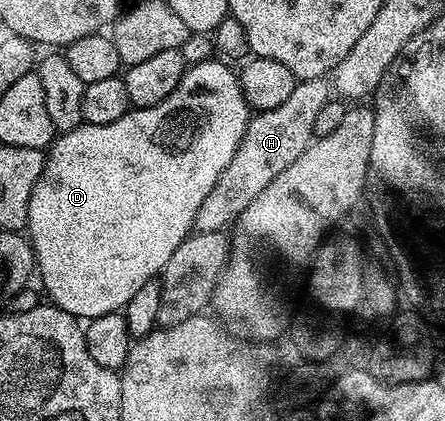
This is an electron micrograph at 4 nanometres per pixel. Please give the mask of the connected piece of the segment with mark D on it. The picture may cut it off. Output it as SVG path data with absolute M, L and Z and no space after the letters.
M218 58L189 65L185 74L180 78L176 90L172 90L172 94L168 94L164 102L151 108L134 108L127 112L124 118L116 122L108 122L108 126L96 126L83 122L76 130L61 133L50 145L46 152L46 165L42 167L42 173L36 186L32 186L32 198L28 198L26 228L28 239L34 246L37 275L39 277L42 275L42 284L46 287L47 294L51 296L47 297L52 301L54 307L62 308L68 314L86 322L95 320L97 316L104 314L122 312L128 298L132 298L132 294L136 294L140 286L144 286L149 280L155 279L164 271L168 258L171 258L176 248L194 232L196 214L200 206L204 206L204 198L212 194L212 186L216 186L228 162L232 162L232 154L236 154L252 115L252 109L246 103L246 94L242 90L239 73L235 69L233 72L230 68L233 67L229 63Z

